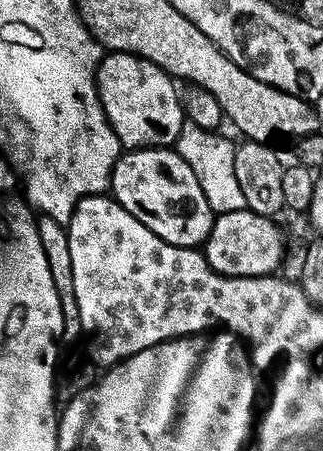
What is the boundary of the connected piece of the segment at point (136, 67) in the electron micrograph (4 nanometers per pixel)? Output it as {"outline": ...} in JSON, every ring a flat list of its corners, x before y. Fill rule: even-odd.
{"outline":[[111,51,106,56,98,62,95,70,95,87,99,91,103,114,107,116,111,130,119,136,120,146,127,151,174,146,180,131,185,128,183,107,179,103,175,81,152,61,133,53]]}

